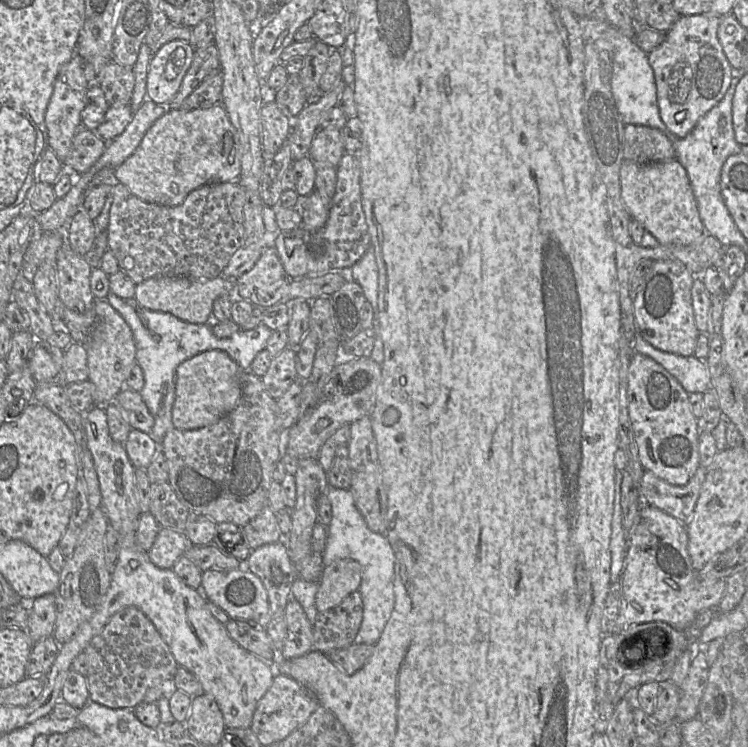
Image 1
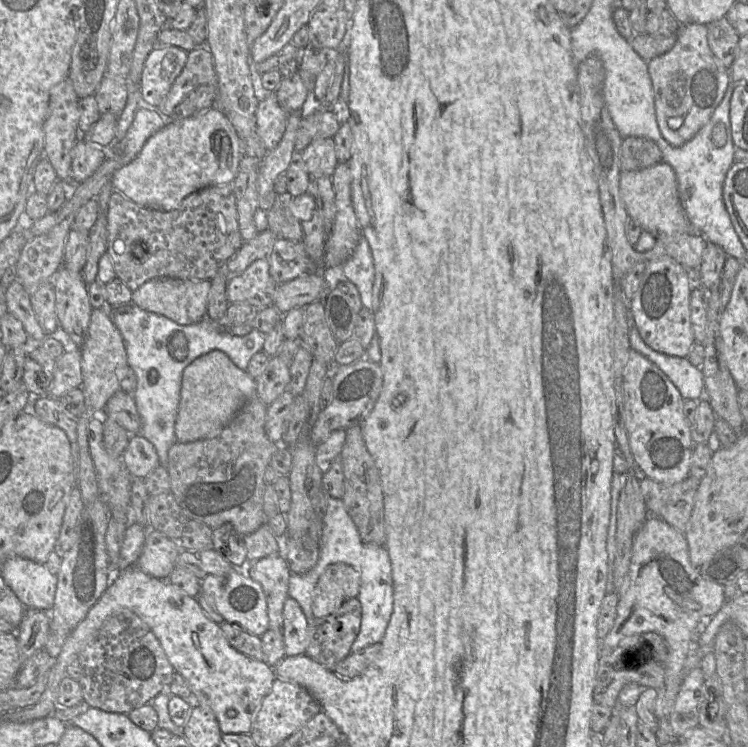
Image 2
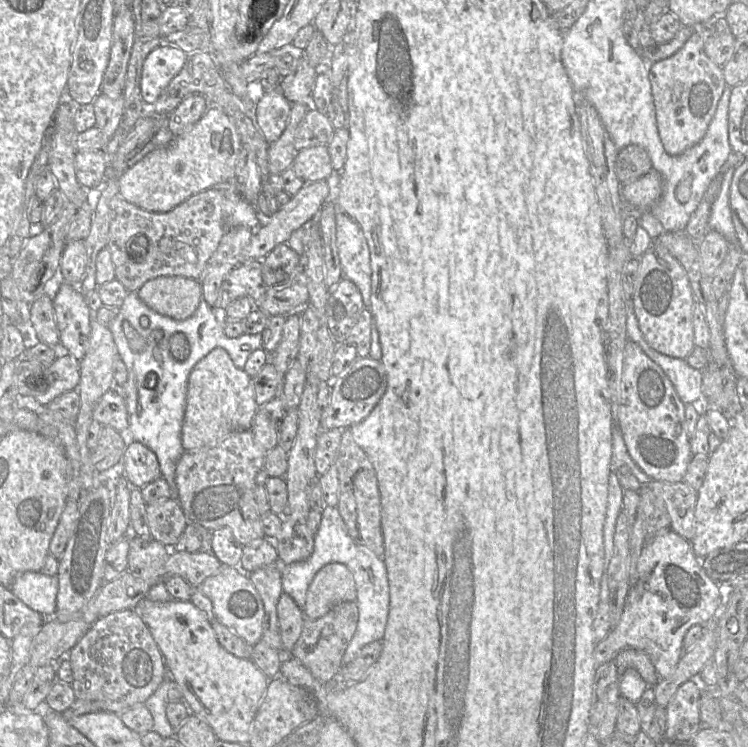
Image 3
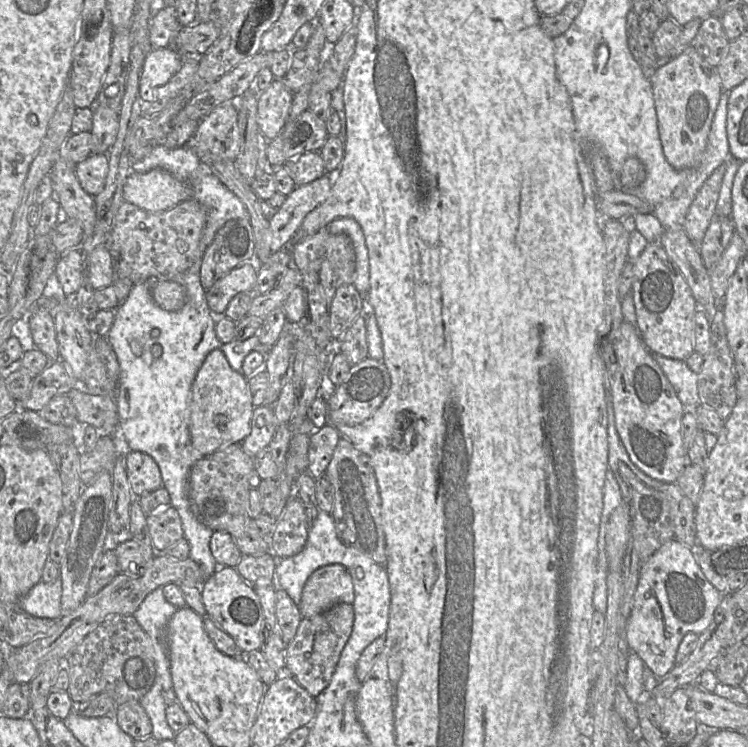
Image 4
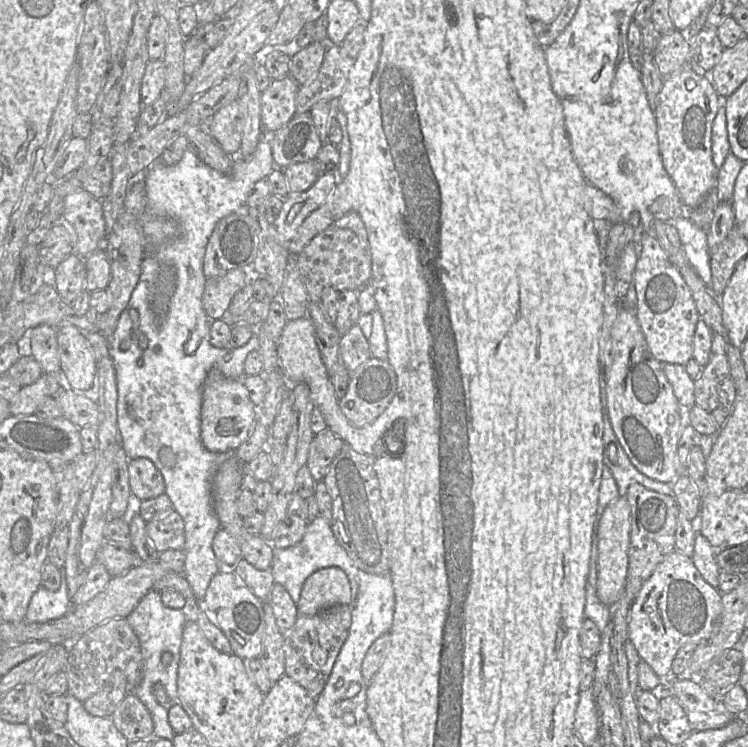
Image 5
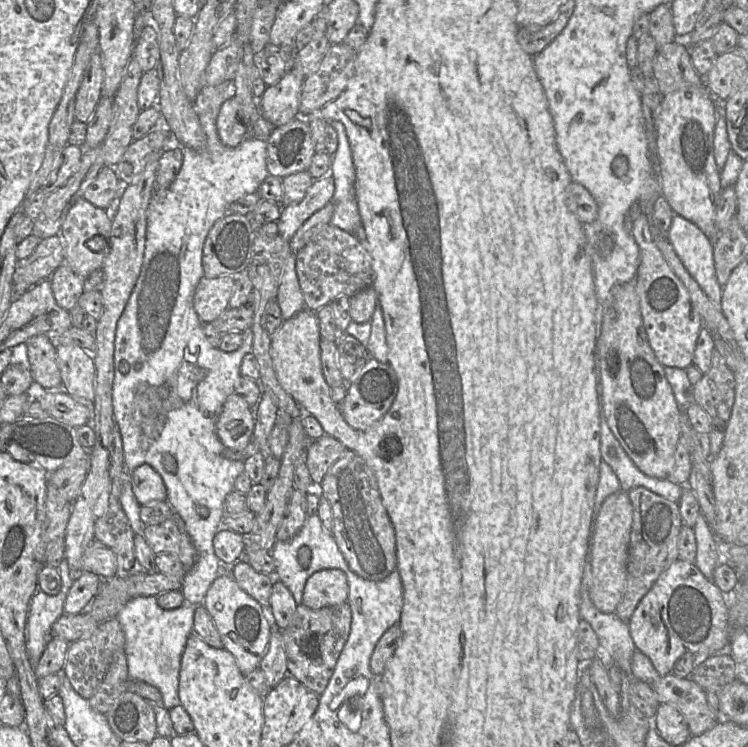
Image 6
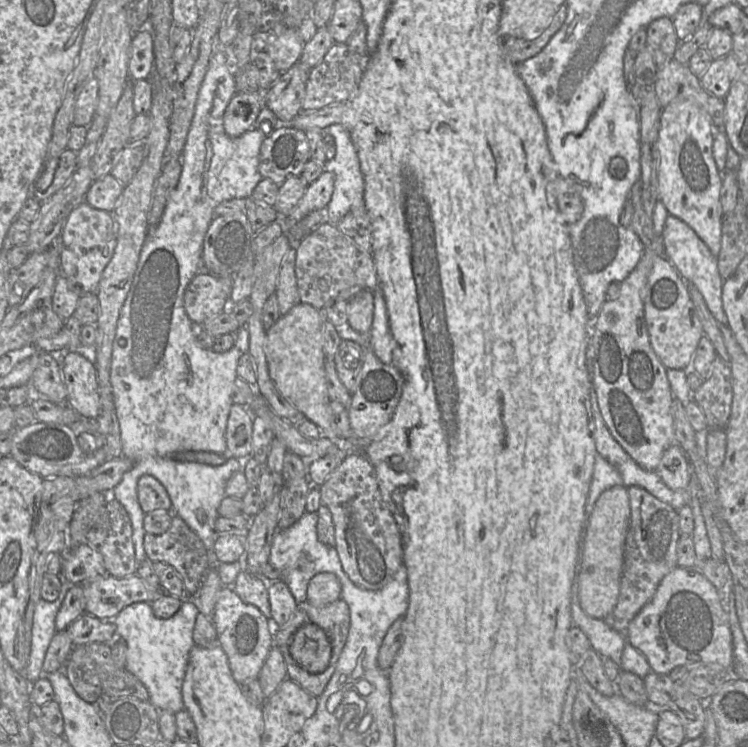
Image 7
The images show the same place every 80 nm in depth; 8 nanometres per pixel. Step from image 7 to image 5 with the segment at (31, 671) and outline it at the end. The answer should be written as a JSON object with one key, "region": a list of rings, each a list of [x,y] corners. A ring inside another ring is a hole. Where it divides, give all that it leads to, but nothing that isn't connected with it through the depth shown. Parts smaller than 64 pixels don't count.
{"region":[[[64,567],[59,568],[59,573],[59,589],[56,591],[49,591],[43,586],[40,586],[32,595],[26,612],[27,622],[47,622],[66,615],[72,609],[72,605],[68,597]]]}

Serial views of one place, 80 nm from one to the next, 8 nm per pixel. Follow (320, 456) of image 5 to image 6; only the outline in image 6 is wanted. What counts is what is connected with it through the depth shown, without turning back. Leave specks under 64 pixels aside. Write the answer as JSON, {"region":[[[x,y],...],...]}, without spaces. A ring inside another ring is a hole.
{"region":[[[327,434],[310,443],[305,465],[314,486],[320,486],[330,467],[341,457],[345,449],[341,442]]]}

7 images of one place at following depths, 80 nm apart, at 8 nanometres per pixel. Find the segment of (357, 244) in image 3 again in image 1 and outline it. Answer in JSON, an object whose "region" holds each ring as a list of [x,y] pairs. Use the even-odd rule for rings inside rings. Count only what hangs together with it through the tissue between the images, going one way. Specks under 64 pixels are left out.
{"region":[[[371,245],[361,259],[350,268],[350,278],[360,284],[365,298],[371,303],[374,321],[378,317],[378,276],[375,251]]]}

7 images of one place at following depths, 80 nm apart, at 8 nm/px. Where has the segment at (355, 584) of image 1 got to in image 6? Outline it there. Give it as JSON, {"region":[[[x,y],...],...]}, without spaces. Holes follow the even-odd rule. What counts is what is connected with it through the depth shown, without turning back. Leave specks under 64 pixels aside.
{"region":[[[323,569],[313,573],[306,581],[302,604],[317,610],[347,602],[348,582],[340,569]]]}

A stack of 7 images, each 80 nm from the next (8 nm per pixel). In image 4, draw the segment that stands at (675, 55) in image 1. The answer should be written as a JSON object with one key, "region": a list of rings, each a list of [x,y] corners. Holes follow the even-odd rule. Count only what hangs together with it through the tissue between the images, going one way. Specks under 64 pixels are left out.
{"region":[[[689,45],[672,60],[659,66],[650,78],[662,149],[668,163],[675,169],[693,168],[701,162],[719,100],[724,92],[717,67],[708,64]]]}

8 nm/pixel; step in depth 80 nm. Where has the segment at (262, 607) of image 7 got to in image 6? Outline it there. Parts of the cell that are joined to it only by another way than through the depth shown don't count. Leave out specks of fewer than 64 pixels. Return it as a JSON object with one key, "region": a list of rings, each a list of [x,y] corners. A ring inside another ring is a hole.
{"region":[[[238,560],[233,565],[231,576],[262,607],[269,606],[272,585],[278,580],[274,575],[259,573],[246,560]]]}

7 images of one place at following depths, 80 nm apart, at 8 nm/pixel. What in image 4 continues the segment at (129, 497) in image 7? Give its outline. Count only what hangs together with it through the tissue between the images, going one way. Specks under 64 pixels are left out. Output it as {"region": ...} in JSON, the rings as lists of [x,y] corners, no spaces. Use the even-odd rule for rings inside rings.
{"region":[[[156,145],[149,155],[140,161],[133,162],[131,172],[145,173],[152,169],[163,169],[172,174],[176,179],[186,182],[192,188],[191,199],[199,202],[206,211],[206,223],[203,229],[200,252],[204,255],[207,247],[213,241],[216,232],[229,220],[248,219],[250,215],[244,203],[211,172],[209,167],[201,163],[191,148],[184,145],[178,148],[167,148],[164,145]],[[203,255],[187,271],[176,274],[173,277],[162,277],[171,279],[181,284],[186,290],[187,300],[182,309],[178,311],[167,311],[159,307],[151,296],[151,284],[153,282],[143,282],[133,285],[127,299],[115,310],[115,318],[111,329],[107,334],[107,340],[112,346],[120,366],[118,385],[115,391],[115,401],[118,409],[118,433],[120,443],[126,451],[140,451],[150,455],[159,466],[163,486],[170,495],[171,505],[177,510],[183,529],[183,537],[190,546],[189,558],[195,561],[203,575],[203,580],[208,579],[217,569],[216,562],[210,550],[210,540],[213,530],[200,523],[193,514],[188,497],[188,477],[193,465],[202,457],[192,445],[190,437],[190,416],[192,385],[196,374],[201,368],[207,355],[220,349],[227,358],[230,366],[237,372],[242,372],[245,357],[253,350],[262,349],[259,337],[256,335],[244,340],[233,340],[230,343],[222,343],[215,332],[215,315],[210,311],[205,290],[200,280],[200,268]],[[154,329],[160,331],[156,338],[151,336]],[[138,340],[143,346],[143,352],[137,356],[130,348],[130,342]],[[154,345],[162,347],[162,355],[154,358],[152,347]]]}

